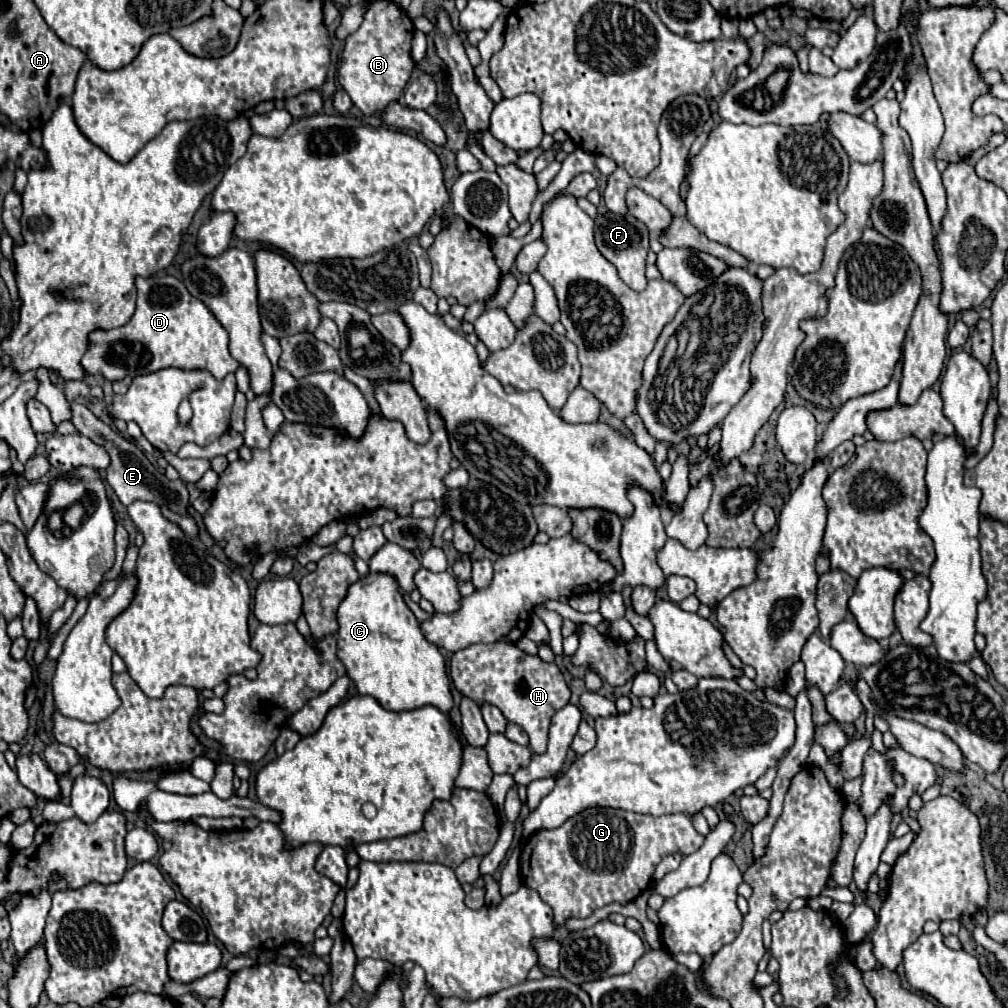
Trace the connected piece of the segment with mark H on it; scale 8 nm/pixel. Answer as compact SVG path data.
M477 643L469 645L451 657L451 679L463 697L469 697L479 707L491 703L499 707L507 721L521 725L531 739L531 751L543 755L547 751L549 721L555 711L565 707L571 697L571 689L557 667L557 663L547 663L539 655L525 653L513 643Z

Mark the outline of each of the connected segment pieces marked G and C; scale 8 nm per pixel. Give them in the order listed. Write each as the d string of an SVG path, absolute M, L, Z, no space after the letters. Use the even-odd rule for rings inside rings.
M585 809L579 815L567 819L561 827L541 829L529 837L523 845L519 867L523 883L539 893L539 897L553 909L555 927L561 927L567 917L591 917L595 909L611 903L627 905L645 889L649 889L655 867L661 863L663 855L681 851L689 855L703 845L703 837L693 829L693 823L683 813L671 815L639 815L623 809Z
M369 573L359 581L349 585L347 597L341 601L337 609L337 657L345 665L347 675L353 679L357 691L361 695L375 697L389 711L411 711L423 705L433 705L447 713L453 705L453 697L449 691L449 677L445 673L445 659L439 653L439 649L425 639L421 623L407 607L395 577L389 573Z

